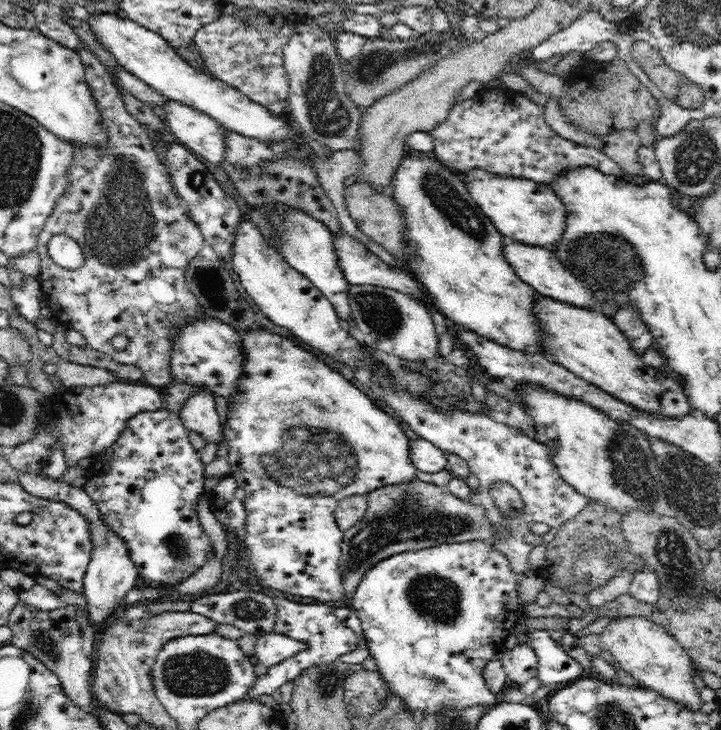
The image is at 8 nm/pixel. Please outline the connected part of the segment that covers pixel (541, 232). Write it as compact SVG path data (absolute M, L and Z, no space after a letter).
M472 168L464 174L464 182L472 198L478 203L482 213L503 235L505 242L515 241L553 249L562 241L569 213L552 186L527 178L498 176L483 168Z

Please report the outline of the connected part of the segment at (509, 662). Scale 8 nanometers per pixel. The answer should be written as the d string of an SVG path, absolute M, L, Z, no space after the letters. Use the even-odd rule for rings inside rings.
M519 643L514 648L503 649L500 655L507 678L516 682L518 686L524 685L531 678L536 677L538 661L536 653L530 643Z

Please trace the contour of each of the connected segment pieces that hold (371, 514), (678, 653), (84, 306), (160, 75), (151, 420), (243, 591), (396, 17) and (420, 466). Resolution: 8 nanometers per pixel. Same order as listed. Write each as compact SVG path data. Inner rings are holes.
M427 477L400 483L366 493L364 496L368 508L364 518L343 531L339 571L346 604L362 576L384 558L444 543L468 540L489 543L494 538L494 527L486 517L486 509L482 505L474 505L469 500L454 496L446 486L436 486Z
M642 616L610 619L612 620L600 636L601 646L614 655L619 666L631 674L641 687L690 707L692 713L699 712L703 703L699 690L692 681L697 670L684 647L666 629Z
M85 45L78 46L75 49L76 53L80 55L80 60L85 68L85 79L87 85L90 87L90 92L97 102L99 113L101 114L101 121L104 128L107 130L107 141L105 145L99 147L92 147L90 145L74 145L74 156L73 161L69 170L69 179L67 182L66 192L58 198L55 202L54 211L46 224L42 229L37 241L37 251L41 259L41 268L38 280L40 281L41 290L43 291L42 297L47 302L47 306L50 306L53 318L64 325L67 329L77 330L86 339L86 347L91 350L100 351L110 356L116 362L120 364L134 364L143 370L143 383L152 385L159 389L164 388L165 385L170 384L173 381L172 371L170 371L170 361L173 358L173 346L175 343L174 334L178 332L178 328L184 328L186 322L194 322L198 318L204 318L204 307L200 305L198 299L194 297L194 293L189 290L185 273L187 270L188 262L192 261L195 257L201 254L203 247L205 246L205 239L201 234L201 230L198 226L184 214L182 211L182 204L180 204L181 198L178 194L172 192L172 185L170 185L171 176L167 166L165 166L160 159L158 154L154 151L152 141L150 140L150 134L144 131L142 123L138 122L138 119L132 117L124 105L124 101L120 98L118 93L118 87L114 84L112 75L108 73L106 66L102 64L102 61ZM66 234L70 238L76 240L82 251L84 251L84 264L81 268L74 271L67 270L58 266L52 258L49 257L47 252L48 242L52 239L53 235ZM117 334L125 334L130 342L126 346L125 350L116 350L112 347L112 340Z
M94 14L88 18L87 23L98 42L116 57L120 67L130 71L166 98L194 107L224 124L228 130L245 137L283 143L290 136L292 123L287 115L272 114L266 106L250 100L233 86L204 70L192 67L162 35L152 29L117 14Z
M164 406L158 410L148 410L136 416L132 416L129 422L126 422L126 428L120 432L116 442L113 442L106 450L96 455L91 465L86 470L87 481L84 484L84 490L88 494L94 504L100 510L102 520L110 527L112 532L115 532L126 545L128 549L128 554L138 571L139 576L145 579L148 583L153 586L165 587L171 586L172 588L184 581L188 577L192 576L198 568L204 566L212 556L214 556L214 546L208 537L208 534L204 533L200 522L198 521L198 500L200 497L207 495L205 489L205 477L204 477L204 467L205 464L202 463L200 459L201 451L196 451L194 447L190 444L190 439L188 439L189 430L184 427L184 423L180 421L179 413L172 412L166 409Z
M238 587L236 591L226 593L205 593L202 597L190 602L191 611L202 614L219 624L232 624L246 634L254 634L256 638L261 634L273 630L277 619L275 599L263 594L262 591L254 591L250 588Z
M411 5L406 8L396 8L394 12L384 12L377 16L384 27L392 27L397 22L407 24L414 34L427 33L432 30L433 12L422 5Z
M422 437L410 440L408 451L410 451L410 461L424 476L440 472L447 466L447 454Z

